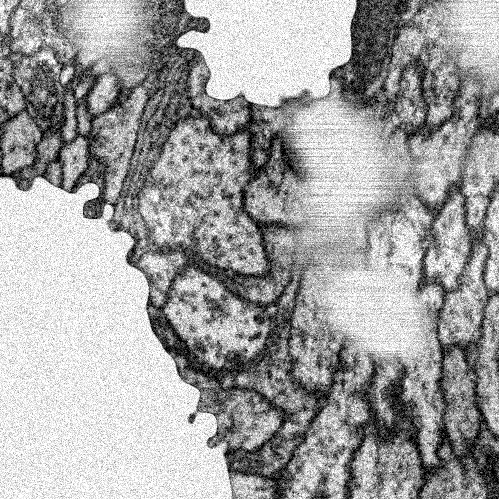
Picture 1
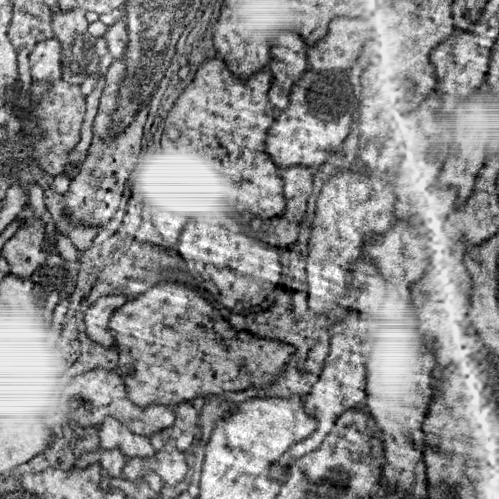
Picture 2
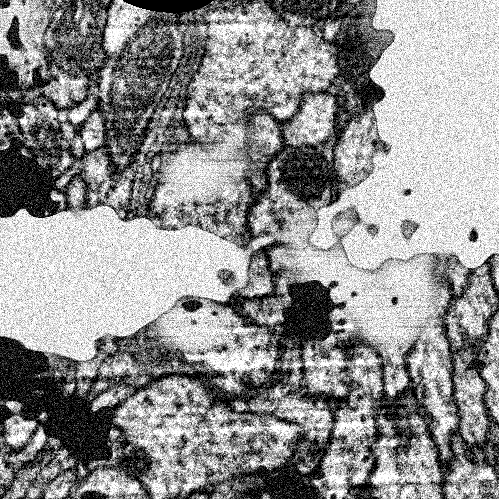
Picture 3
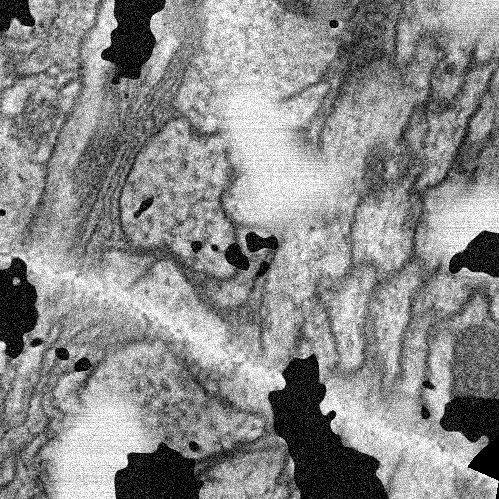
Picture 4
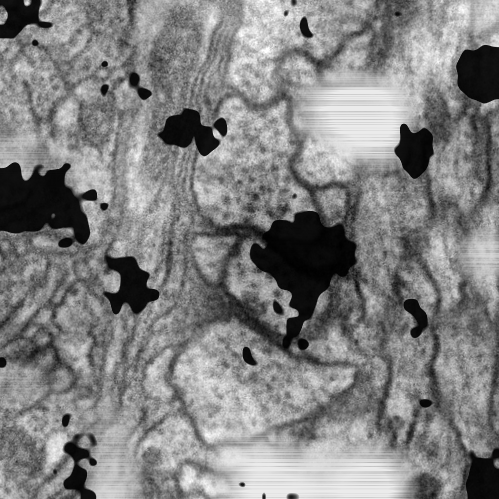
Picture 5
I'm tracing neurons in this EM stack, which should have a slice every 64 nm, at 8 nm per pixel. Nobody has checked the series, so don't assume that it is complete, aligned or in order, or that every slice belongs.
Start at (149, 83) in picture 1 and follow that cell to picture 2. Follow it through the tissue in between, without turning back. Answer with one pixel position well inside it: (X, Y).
(96, 194)

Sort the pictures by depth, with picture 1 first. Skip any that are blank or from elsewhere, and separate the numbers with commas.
1, 3, 2, 5, 4

